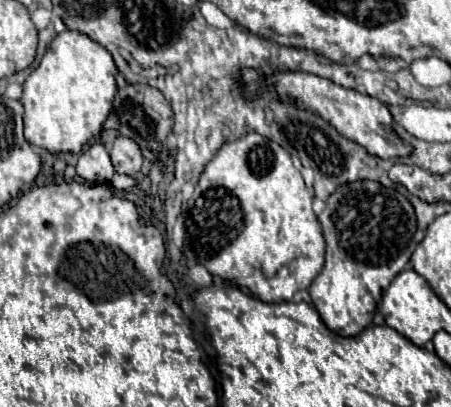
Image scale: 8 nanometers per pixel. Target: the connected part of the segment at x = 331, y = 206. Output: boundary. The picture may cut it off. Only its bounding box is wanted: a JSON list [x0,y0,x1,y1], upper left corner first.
[310,180,416,338]

